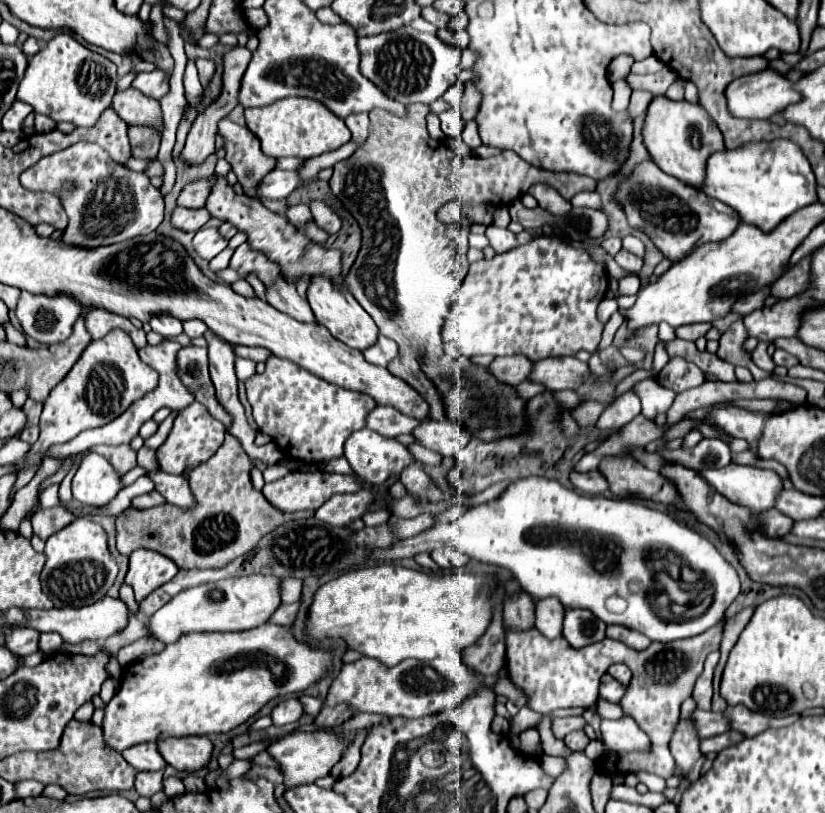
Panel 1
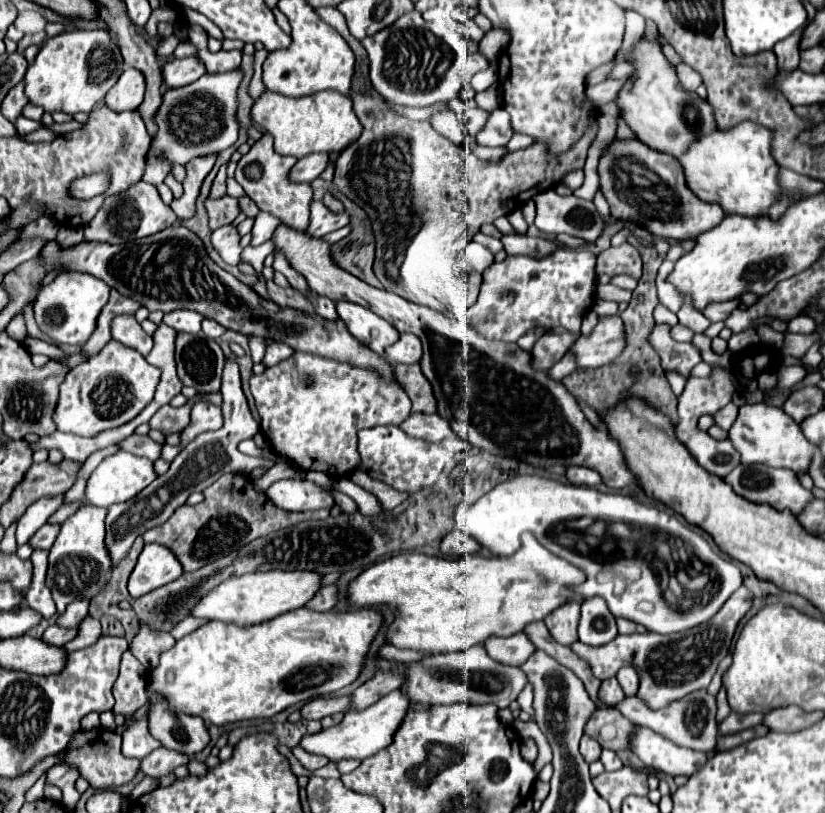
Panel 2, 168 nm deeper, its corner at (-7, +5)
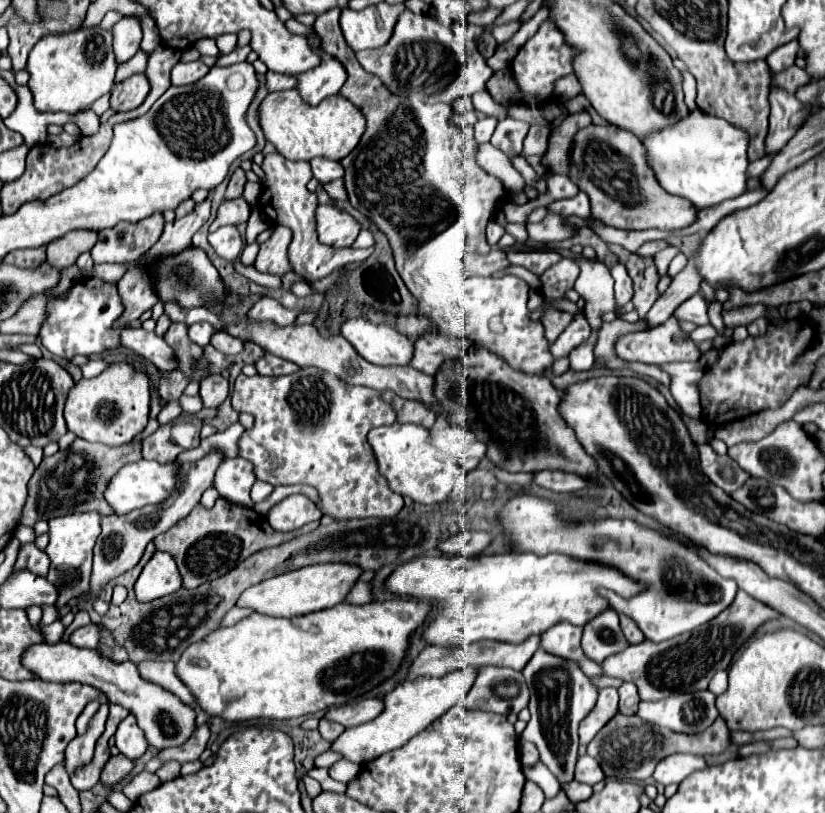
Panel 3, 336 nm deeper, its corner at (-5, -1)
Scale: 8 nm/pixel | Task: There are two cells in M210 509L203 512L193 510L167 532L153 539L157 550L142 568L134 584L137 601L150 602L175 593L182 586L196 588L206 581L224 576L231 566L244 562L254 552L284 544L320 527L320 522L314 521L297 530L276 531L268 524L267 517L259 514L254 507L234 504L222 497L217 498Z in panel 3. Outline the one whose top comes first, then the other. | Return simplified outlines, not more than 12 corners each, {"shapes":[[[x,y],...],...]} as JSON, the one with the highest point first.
{"shapes":[[[219,497],[153,539],[182,586],[224,576],[263,548],[280,532],[254,507]],[[156,550],[134,584],[137,601],[182,588],[177,563]]]}

